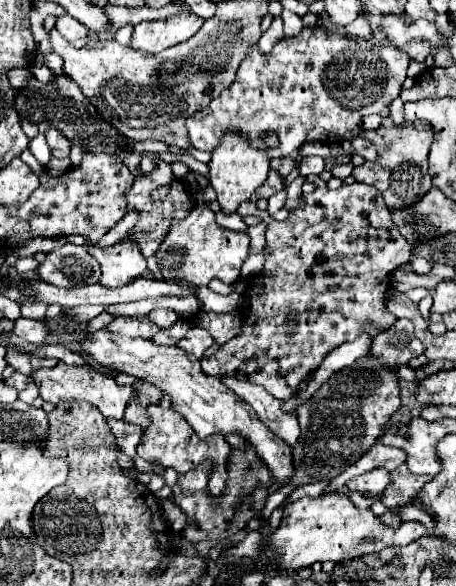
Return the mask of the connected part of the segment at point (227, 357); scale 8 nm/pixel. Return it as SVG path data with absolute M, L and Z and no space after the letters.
M358 181L356 183L350 183L350 185L344 183L340 189L334 189L334 191L328 189L328 187L324 187L324 189L316 189L314 193L304 193L302 199L300 199L300 205L290 211L290 217L286 221L276 221L272 215L268 215L268 211L258 209L256 203L252 203L252 201L244 201L236 211L238 211L240 217L254 215L254 217L258 217L260 221L266 223L266 249L264 249L266 263L264 263L262 271L248 281L248 287L244 291L244 325L242 325L242 331L238 333L238 337L226 341L214 355L202 357L202 371L206 375L212 375L212 377L236 375L238 379L244 379L244 381L262 385L274 397L278 397L282 401L288 401L292 397L294 389L298 387L298 383L310 373L310 369L316 369L322 363L322 357L326 357L326 353L330 353L330 349L336 349L338 345L342 345L346 341L354 341L362 333L370 333L370 339L372 339L380 331L390 329L394 325L396 317L386 309L386 299L392 293L392 285L390 283L392 283L394 269L410 261L410 255L412 255L410 253L410 245L398 233L396 225L392 223L392 217L390 217L390 211L386 209L386 203L384 203L382 193L378 193L378 189L374 189L372 185L364 185L364 183L358 183Z

